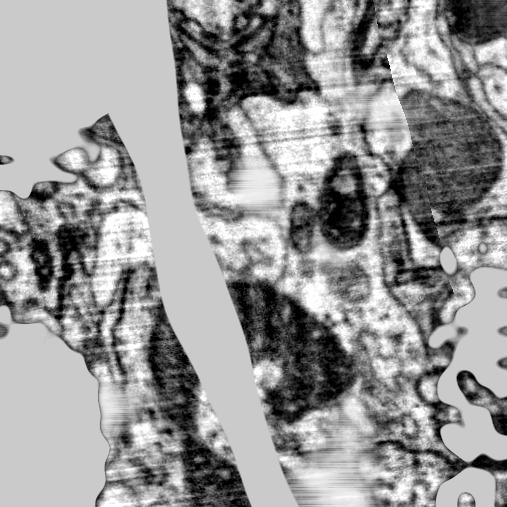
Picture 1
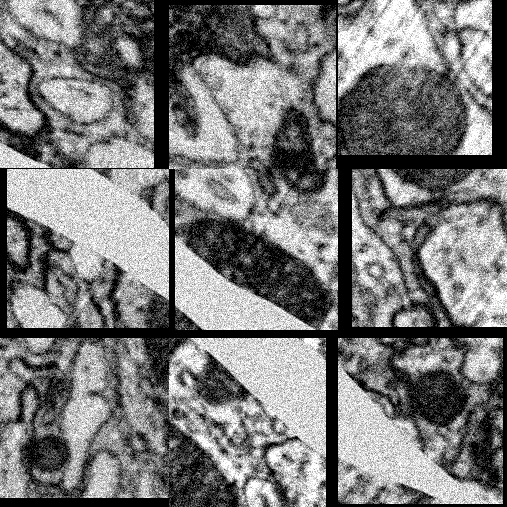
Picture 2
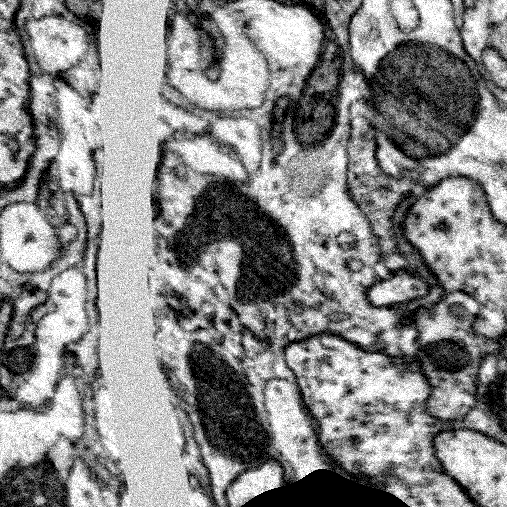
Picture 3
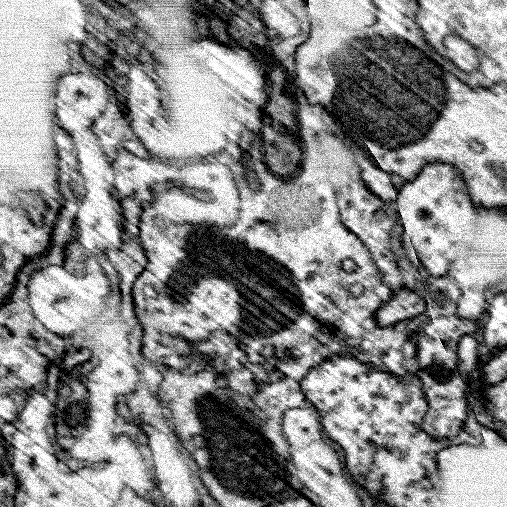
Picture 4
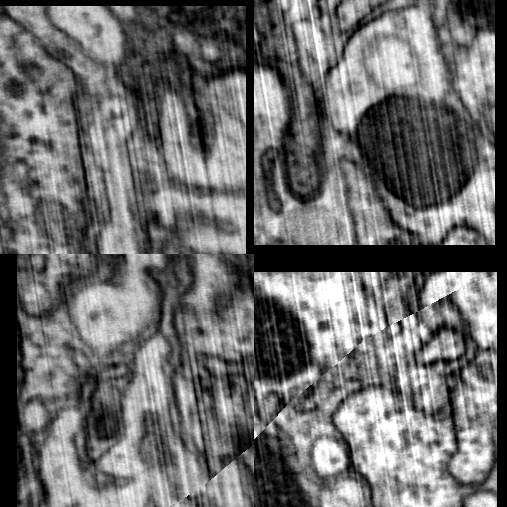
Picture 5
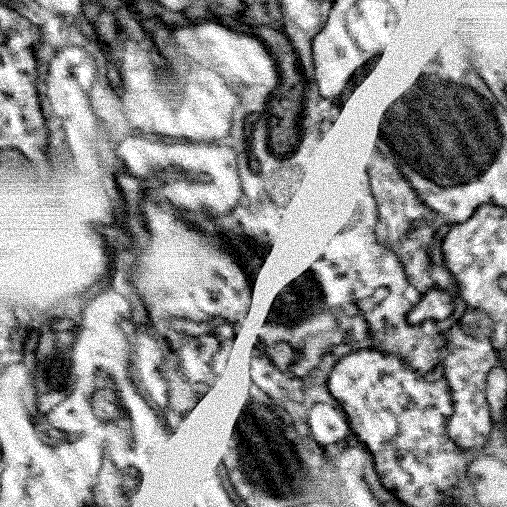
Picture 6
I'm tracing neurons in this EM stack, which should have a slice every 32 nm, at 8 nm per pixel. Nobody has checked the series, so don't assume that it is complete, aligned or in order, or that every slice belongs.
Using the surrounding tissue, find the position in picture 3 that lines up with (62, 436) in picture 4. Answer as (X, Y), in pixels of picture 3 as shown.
(6, 378)

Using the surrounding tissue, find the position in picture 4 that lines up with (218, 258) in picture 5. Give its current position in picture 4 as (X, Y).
(174, 236)

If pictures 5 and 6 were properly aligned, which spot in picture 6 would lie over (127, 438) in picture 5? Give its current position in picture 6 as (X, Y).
(78, 392)

